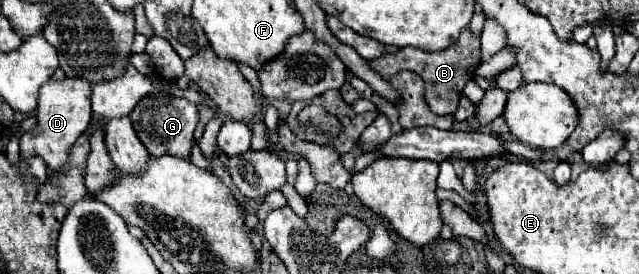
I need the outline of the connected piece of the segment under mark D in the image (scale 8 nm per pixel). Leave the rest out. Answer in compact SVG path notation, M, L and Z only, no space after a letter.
M64 79L64 81L46 81L40 89L38 109L36 109L36 127L26 131L20 137L20 155L22 159L30 159L32 155L42 157L48 163L50 171L60 171L68 163L68 153L76 139L86 131L92 119L90 109L92 85L88 81Z

